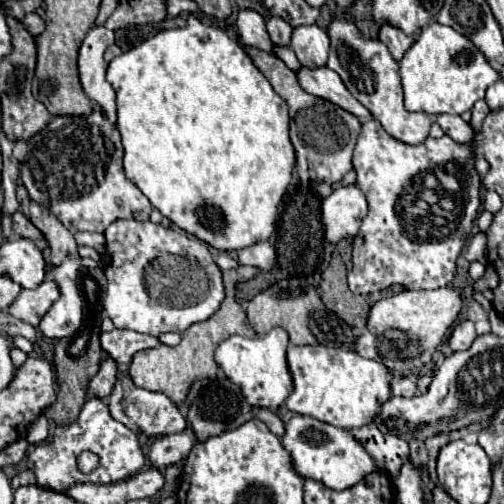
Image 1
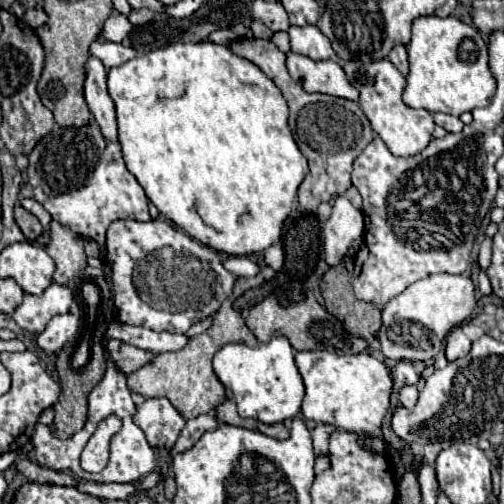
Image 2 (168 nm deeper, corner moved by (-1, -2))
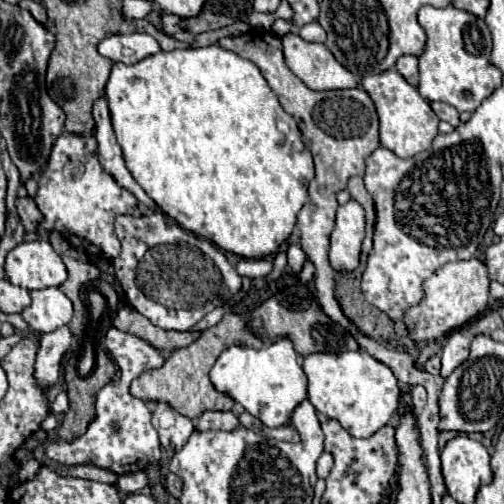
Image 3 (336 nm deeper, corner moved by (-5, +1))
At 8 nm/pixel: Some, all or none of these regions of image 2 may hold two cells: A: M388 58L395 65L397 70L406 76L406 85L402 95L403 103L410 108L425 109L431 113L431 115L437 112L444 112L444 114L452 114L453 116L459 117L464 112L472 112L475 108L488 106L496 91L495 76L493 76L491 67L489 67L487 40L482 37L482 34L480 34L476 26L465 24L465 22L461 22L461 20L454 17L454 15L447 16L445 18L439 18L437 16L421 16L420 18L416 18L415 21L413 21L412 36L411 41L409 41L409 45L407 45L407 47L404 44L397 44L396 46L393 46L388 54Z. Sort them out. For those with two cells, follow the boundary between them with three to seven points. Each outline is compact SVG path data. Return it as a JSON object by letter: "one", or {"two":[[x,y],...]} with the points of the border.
{"A":{"two":[[406,47],[408,64],[406,76]]}}

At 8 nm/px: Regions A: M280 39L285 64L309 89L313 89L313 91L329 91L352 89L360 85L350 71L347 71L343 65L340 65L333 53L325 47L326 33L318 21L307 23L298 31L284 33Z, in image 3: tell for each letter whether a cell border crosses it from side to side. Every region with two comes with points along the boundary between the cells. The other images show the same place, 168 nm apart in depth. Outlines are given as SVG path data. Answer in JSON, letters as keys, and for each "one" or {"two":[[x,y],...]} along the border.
{"A":{"two":[[297,31],[306,40],[323,43]]}}

